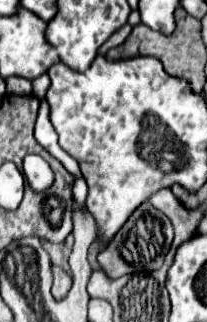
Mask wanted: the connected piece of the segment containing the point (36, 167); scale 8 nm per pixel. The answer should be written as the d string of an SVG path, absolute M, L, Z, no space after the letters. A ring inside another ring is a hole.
M28 154L23 160L23 173L26 180L29 180L31 188L37 192L47 190L47 186L53 180L53 171L51 167L41 156L37 154Z

